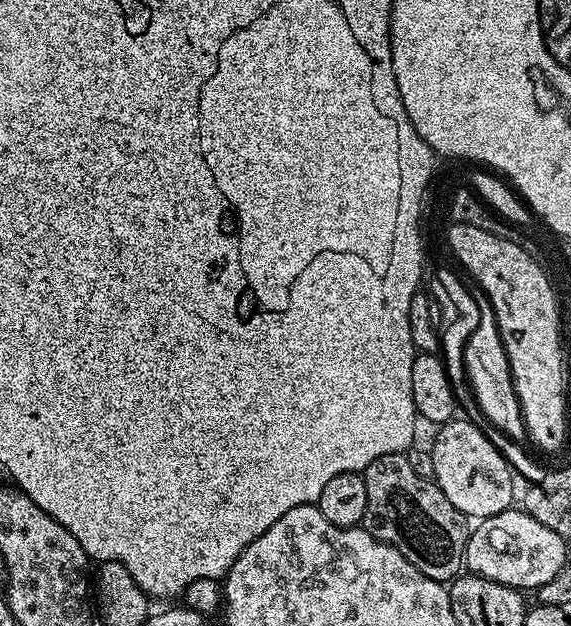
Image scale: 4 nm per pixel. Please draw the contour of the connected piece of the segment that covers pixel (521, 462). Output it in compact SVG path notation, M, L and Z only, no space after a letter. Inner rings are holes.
M441 269L437 273L437 297L435 293L435 305L439 310L439 332L441 335L441 347L439 356L445 363L447 379L451 383L451 391L457 400L458 410L463 414L464 420L470 421L475 427L485 431L487 439L497 448L499 455L509 464L509 468L519 475L526 476L533 484L541 485L547 479L550 470L540 465L524 448L524 444L513 441L503 431L499 431L489 424L487 415L479 407L479 403L473 394L473 388L469 382L469 376L465 373L465 348L472 333L476 331L481 318L480 304L473 295L469 285L465 286L449 269Z

